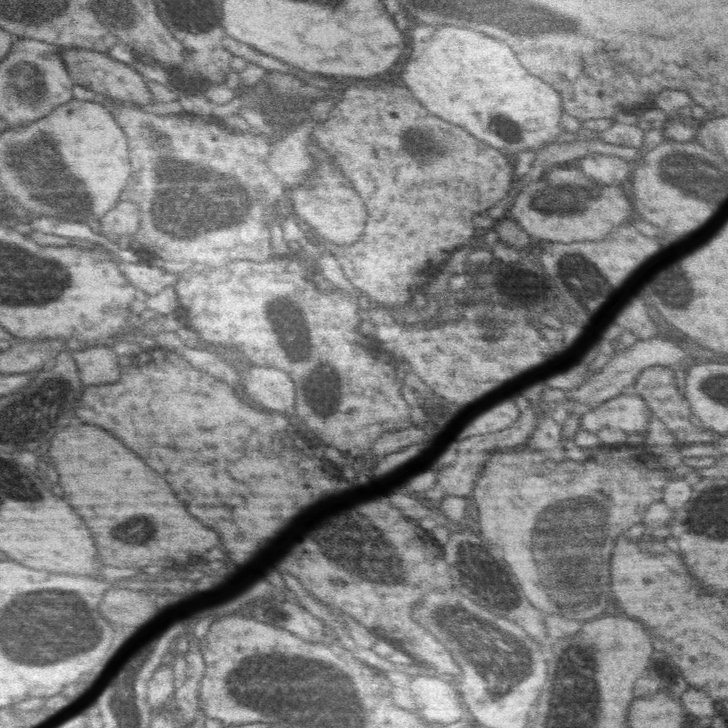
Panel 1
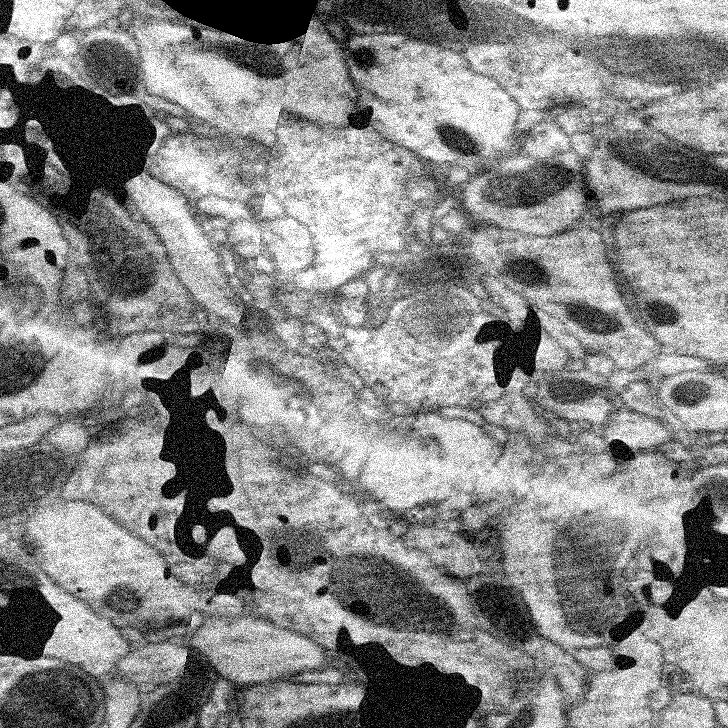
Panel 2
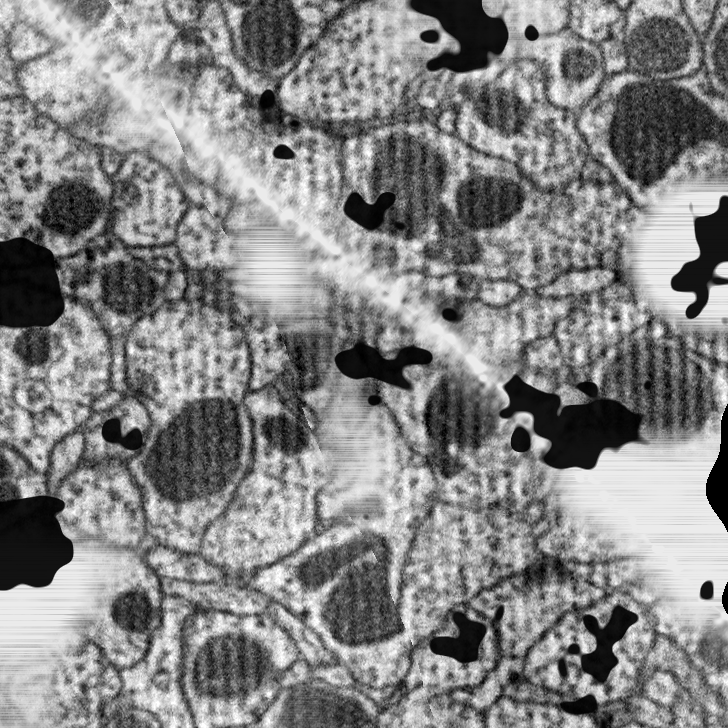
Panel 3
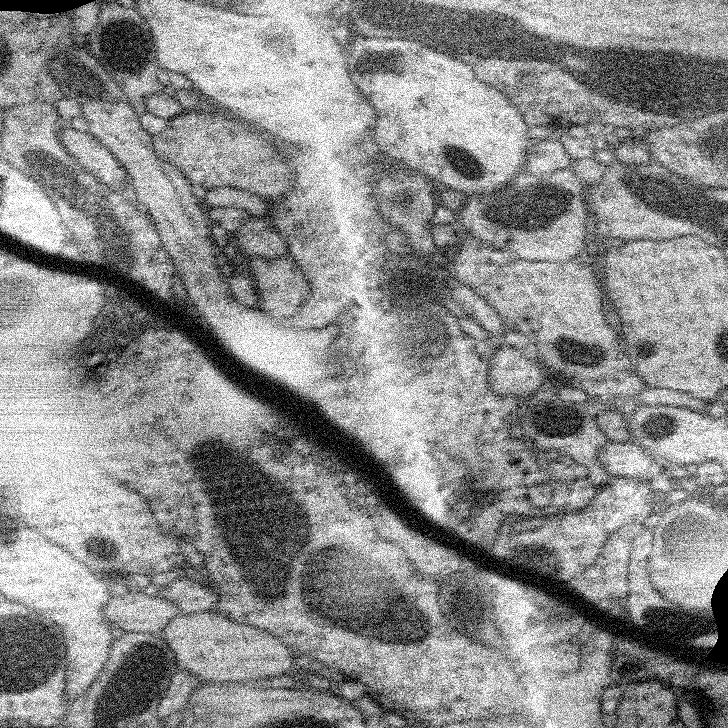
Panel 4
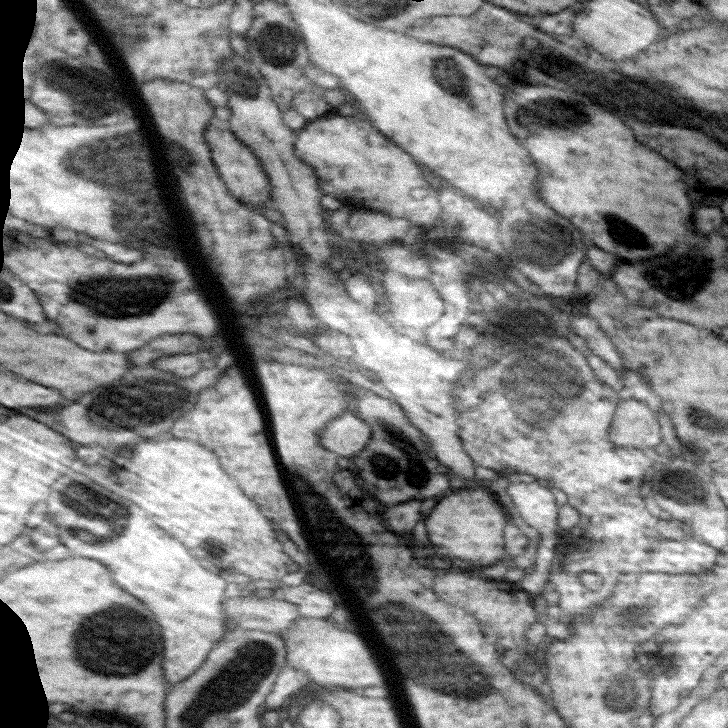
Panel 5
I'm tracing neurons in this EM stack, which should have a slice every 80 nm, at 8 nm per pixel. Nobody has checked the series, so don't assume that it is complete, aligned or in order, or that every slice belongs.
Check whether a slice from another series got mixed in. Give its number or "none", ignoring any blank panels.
3

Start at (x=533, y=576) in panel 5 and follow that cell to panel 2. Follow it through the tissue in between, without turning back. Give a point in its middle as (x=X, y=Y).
(x=463, y=440)

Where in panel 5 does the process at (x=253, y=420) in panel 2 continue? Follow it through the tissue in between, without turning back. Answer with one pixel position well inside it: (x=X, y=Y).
(x=347, y=436)

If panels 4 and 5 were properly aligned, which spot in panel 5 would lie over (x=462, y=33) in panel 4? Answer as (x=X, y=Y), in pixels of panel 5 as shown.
(x=621, y=93)

